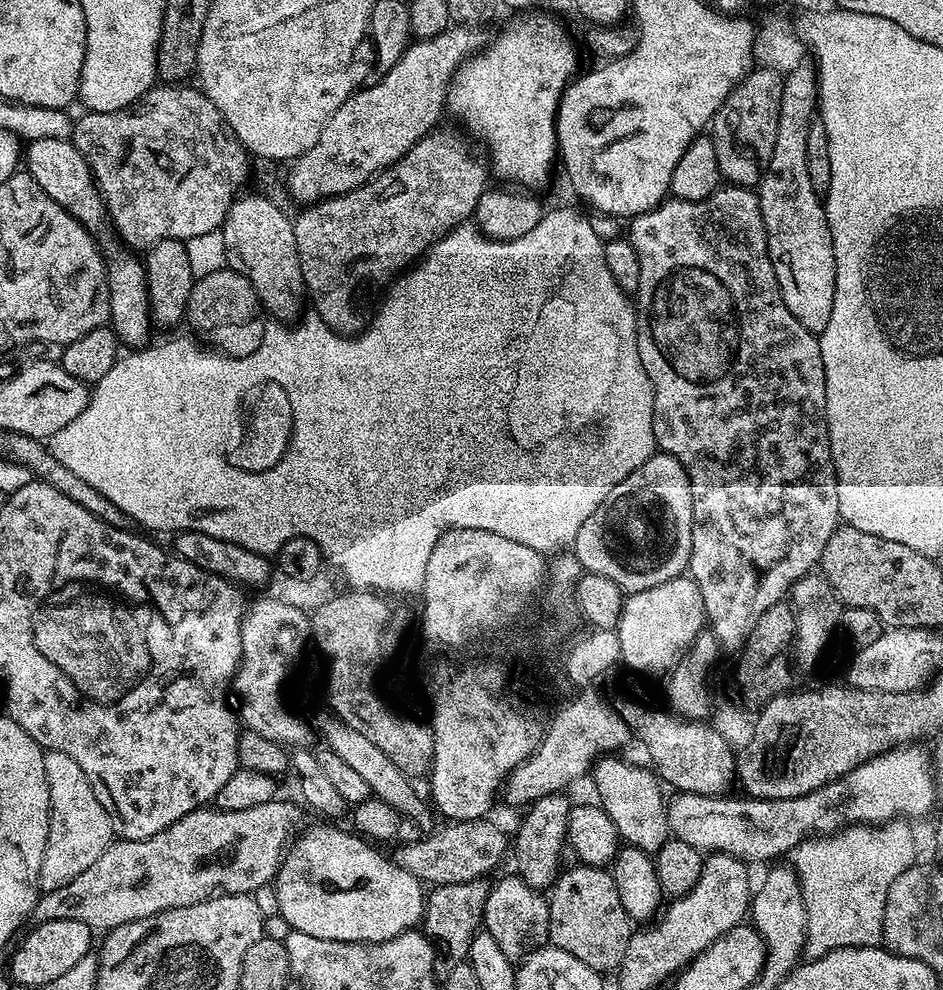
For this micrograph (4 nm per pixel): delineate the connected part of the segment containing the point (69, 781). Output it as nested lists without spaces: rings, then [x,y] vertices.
[[[50,751],[44,753],[44,765],[50,790],[50,830],[46,838],[46,854],[42,854],[42,870],[38,874],[38,888],[41,893],[58,890],[58,886],[66,886],[70,878],[78,878],[82,870],[87,870],[93,862],[98,862],[100,855],[114,839],[110,818],[106,810],[102,810],[102,802],[94,798],[94,790],[90,790],[90,782],[86,774],[82,774],[82,766],[78,766],[78,762],[70,758],[70,754]]]

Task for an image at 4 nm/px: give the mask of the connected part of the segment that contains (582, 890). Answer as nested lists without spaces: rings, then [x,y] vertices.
[[[591,864],[575,867],[565,867],[550,889],[548,940],[551,947],[566,950],[566,954],[574,954],[578,962],[586,962],[586,966],[590,966],[595,972],[608,974],[608,971],[620,967],[634,931],[634,922],[626,914],[622,898],[618,898],[616,879],[607,867]]]

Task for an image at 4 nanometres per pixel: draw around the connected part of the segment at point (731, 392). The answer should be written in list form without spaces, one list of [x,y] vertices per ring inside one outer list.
[[[725,183],[698,202],[668,198],[649,212],[631,217],[629,224],[632,225],[629,228],[627,225],[626,236],[638,254],[638,286],[634,293],[638,354],[642,370],[646,370],[652,383],[652,429],[656,447],[667,456],[678,458],[688,475],[692,491],[692,529],[687,571],[702,594],[704,615],[710,630],[719,638],[721,649],[736,654],[748,641],[750,630],[758,626],[758,618],[762,618],[770,606],[781,603],[793,585],[819,565],[831,534],[842,524],[836,467],[828,437],[826,370],[822,366],[820,341],[817,333],[806,330],[806,326],[790,314],[782,298],[768,253],[760,198],[751,187]]]

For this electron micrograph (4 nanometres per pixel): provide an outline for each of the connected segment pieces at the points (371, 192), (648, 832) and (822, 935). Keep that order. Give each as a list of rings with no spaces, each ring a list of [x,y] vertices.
[[[433,130],[428,135],[422,137],[412,149],[402,158],[398,158],[389,168],[379,172],[373,176],[371,180],[367,180],[362,186],[358,186],[354,190],[350,190],[341,196],[332,196],[328,200],[320,200],[317,204],[307,205],[303,209],[304,212],[300,217],[295,217],[292,229],[294,230],[294,238],[298,246],[298,262],[302,270],[302,278],[304,279],[304,291],[307,299],[312,299],[315,315],[322,318],[322,322],[333,332],[341,334],[352,334],[361,327],[360,315],[364,312],[364,307],[368,304],[368,287],[371,284],[383,285],[385,282],[391,281],[397,274],[403,273],[413,262],[420,259],[428,247],[436,240],[441,240],[444,235],[457,225],[465,223],[475,213],[478,206],[478,198],[483,194],[485,188],[489,187],[490,177],[489,171],[483,159],[476,160],[476,156],[472,153],[472,148],[459,136],[456,132],[440,132],[441,130]]]
[[[604,754],[595,761],[590,777],[596,783],[596,792],[600,795],[598,803],[610,822],[614,822],[621,841],[625,845],[655,854],[670,839],[668,809],[666,796],[660,793],[661,781],[655,771],[645,768],[623,760],[620,754]]]
[[[907,819],[869,826],[853,824],[838,832],[817,834],[790,852],[806,906],[803,955],[824,957],[840,948],[871,948],[883,941],[887,891],[898,874],[917,863],[916,836]]]

